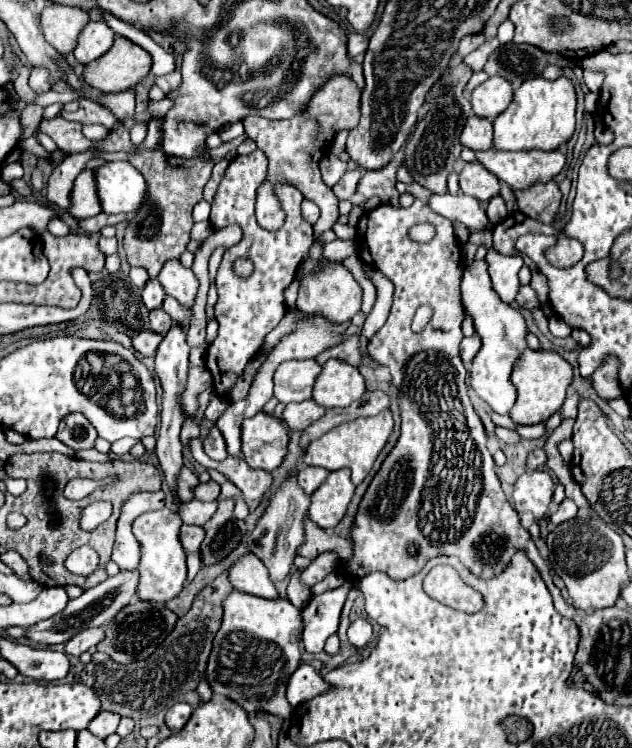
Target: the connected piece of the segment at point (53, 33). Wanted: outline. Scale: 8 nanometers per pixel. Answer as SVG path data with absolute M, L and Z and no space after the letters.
M51 6L41 14L45 40L63 56L75 50L77 36L87 26L87 22L89 14L75 6Z

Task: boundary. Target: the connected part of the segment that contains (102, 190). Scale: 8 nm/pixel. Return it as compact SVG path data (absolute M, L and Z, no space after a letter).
M109 162L97 168L95 180L107 214L137 212L147 198L147 182L129 162Z

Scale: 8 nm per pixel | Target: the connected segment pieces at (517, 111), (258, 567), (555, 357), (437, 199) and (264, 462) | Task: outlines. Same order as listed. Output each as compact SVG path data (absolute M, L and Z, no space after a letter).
M543 76L527 80L515 90L509 108L493 122L493 146L497 150L557 150L569 142L575 132L575 88L561 76L551 82Z
M247 554L239 562L235 562L229 570L229 580L233 588L239 592L253 594L259 598L269 598L269 600L279 598L279 592L271 582L265 564L255 554Z
M525 350L521 358L515 362L511 372L511 384L515 384L517 400L511 408L509 416L515 424L539 424L549 420L565 402L565 390L571 384L573 368L567 360L563 360L557 352L545 350Z
M435 194L431 196L429 200L429 206L449 218L449 220L459 220L463 222L471 232L481 232L481 230L487 230L487 216L485 216L485 210L483 206L475 200L475 198L469 198L465 194L459 194L459 196L451 196L451 194Z
M257 412L247 418L241 428L245 462L251 468L275 470L287 456L289 430L281 418L265 412Z

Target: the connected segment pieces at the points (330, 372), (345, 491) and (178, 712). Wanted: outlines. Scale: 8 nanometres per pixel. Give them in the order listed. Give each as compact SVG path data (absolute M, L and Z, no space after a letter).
M329 360L315 380L313 400L323 408L345 408L361 398L365 380L359 370L343 360Z
M349 468L335 470L329 478L313 492L309 518L319 528L335 528L345 516L345 510L353 498L355 484L351 482Z
M179 702L179 704L175 704L175 706L171 706L171 708L167 710L165 722L167 722L167 726L169 726L173 732L179 732L179 730L187 724L187 720L191 718L191 712L193 712L193 706L189 706L189 704L185 704L185 702Z

